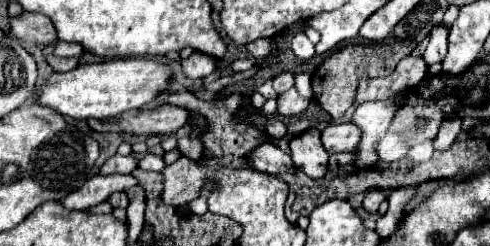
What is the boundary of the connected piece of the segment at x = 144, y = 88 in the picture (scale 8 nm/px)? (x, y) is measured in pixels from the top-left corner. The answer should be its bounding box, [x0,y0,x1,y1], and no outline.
[34,58,168,120]

